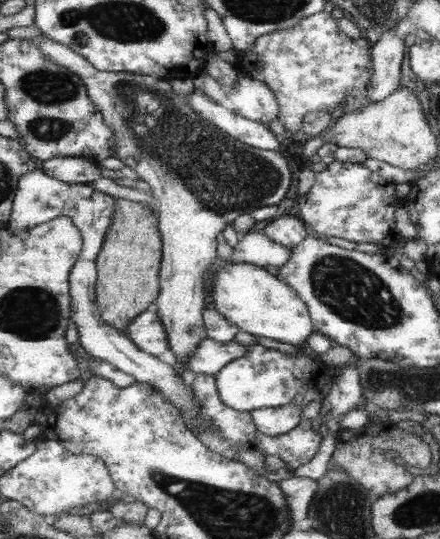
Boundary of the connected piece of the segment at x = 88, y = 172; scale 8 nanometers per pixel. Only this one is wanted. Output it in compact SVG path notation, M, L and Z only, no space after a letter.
M54 157L43 162L41 169L68 184L93 183L107 174L99 165L79 157Z

